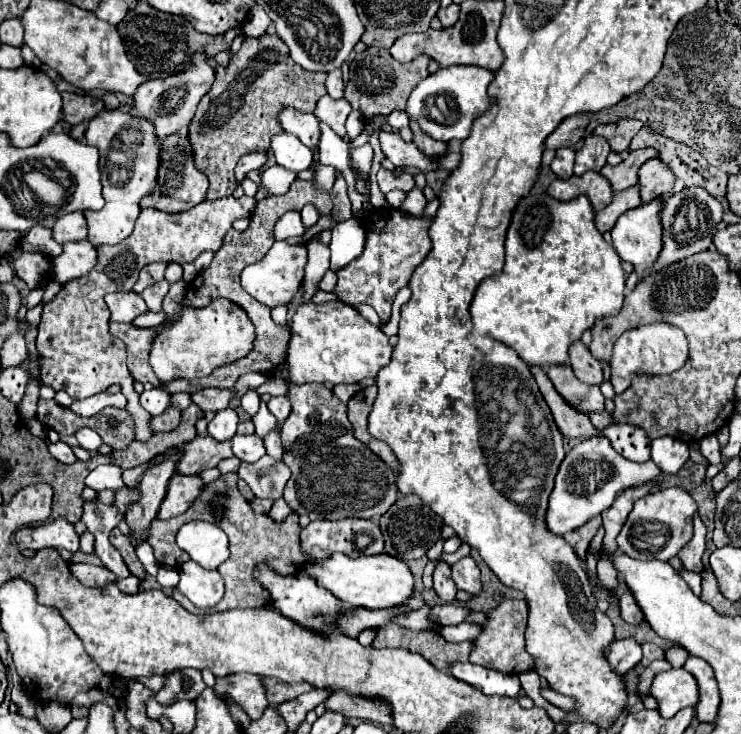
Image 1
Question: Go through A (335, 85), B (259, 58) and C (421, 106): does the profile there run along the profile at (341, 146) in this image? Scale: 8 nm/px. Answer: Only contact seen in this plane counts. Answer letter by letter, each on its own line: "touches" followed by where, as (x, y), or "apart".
A: apart
B: apart
C: apart

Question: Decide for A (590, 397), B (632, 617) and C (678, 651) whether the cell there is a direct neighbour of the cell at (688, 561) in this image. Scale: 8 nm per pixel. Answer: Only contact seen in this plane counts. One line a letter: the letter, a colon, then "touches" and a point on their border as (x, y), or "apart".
A: apart
B: apart
C: apart

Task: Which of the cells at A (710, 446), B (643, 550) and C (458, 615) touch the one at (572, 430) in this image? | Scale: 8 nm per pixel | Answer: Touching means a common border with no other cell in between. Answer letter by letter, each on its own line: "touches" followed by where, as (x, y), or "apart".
A: apart
B: apart
C: apart

